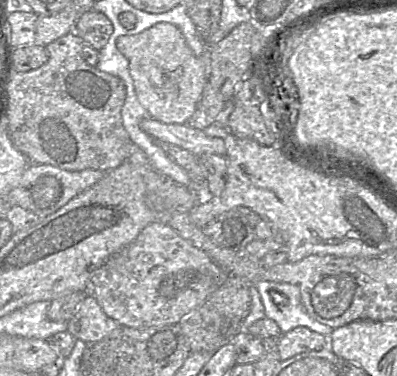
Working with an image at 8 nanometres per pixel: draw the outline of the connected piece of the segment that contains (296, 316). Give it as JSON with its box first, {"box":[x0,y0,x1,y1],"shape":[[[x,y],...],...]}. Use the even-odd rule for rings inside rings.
{"box":[254,280,332,336],"shape":[[[264,280],[257,281],[254,286],[260,294],[266,318],[275,321],[283,334],[296,327],[306,327],[325,336],[330,336],[332,333],[332,327],[318,322],[307,313],[298,286]],[[271,290],[284,295],[288,299],[286,305],[274,304],[270,297]]]}

